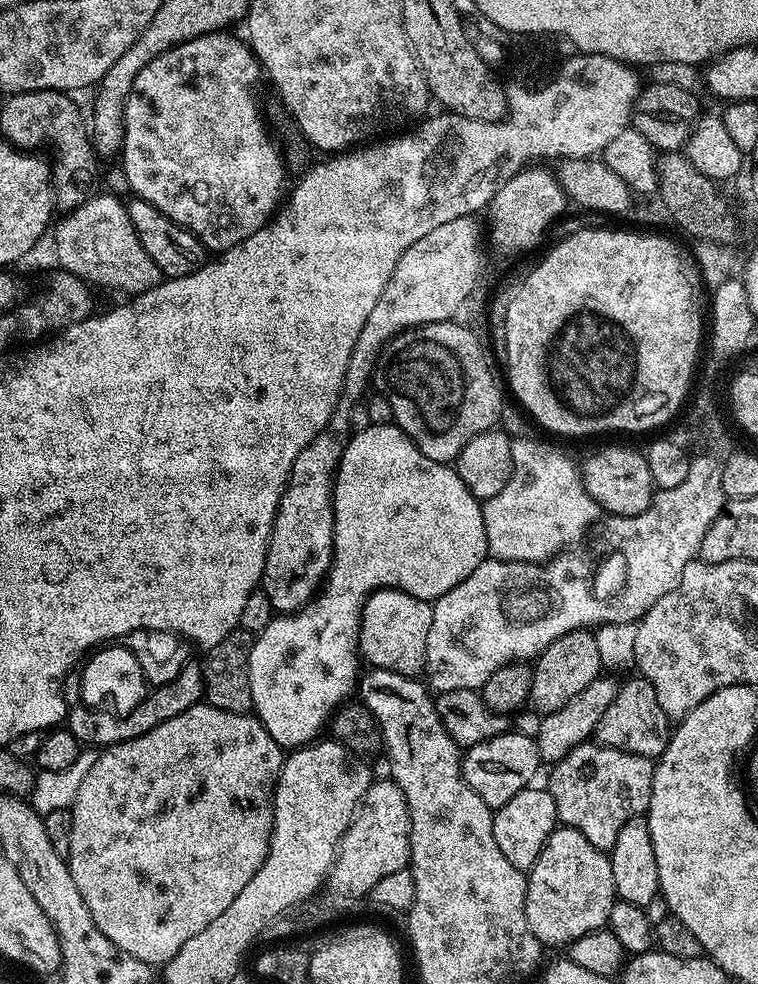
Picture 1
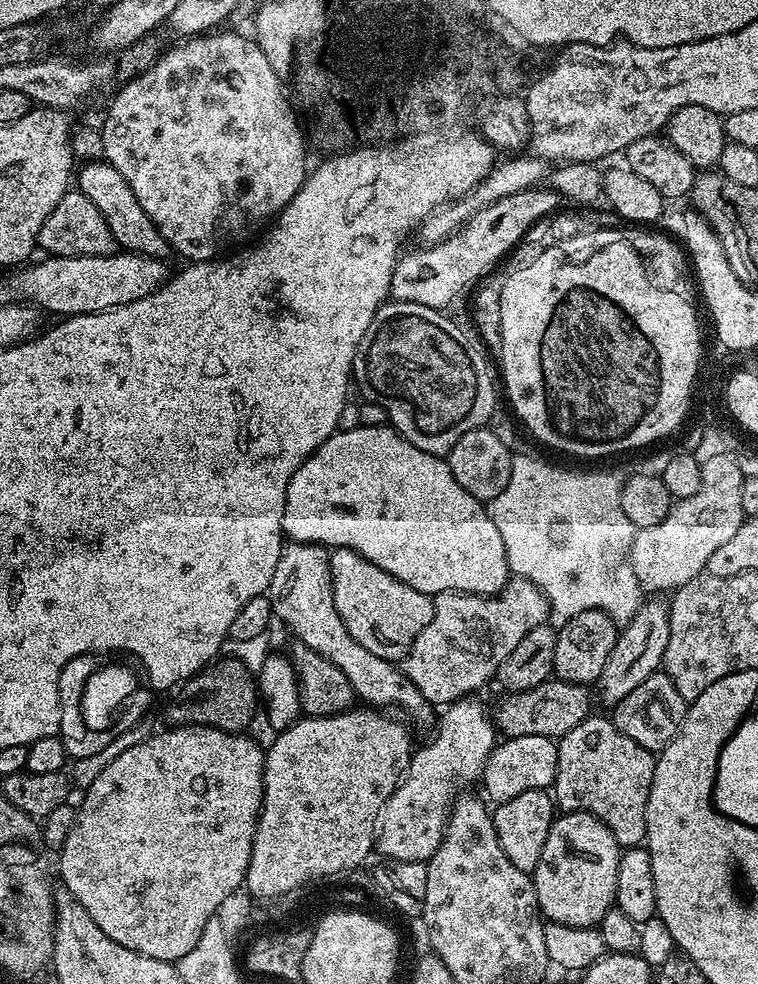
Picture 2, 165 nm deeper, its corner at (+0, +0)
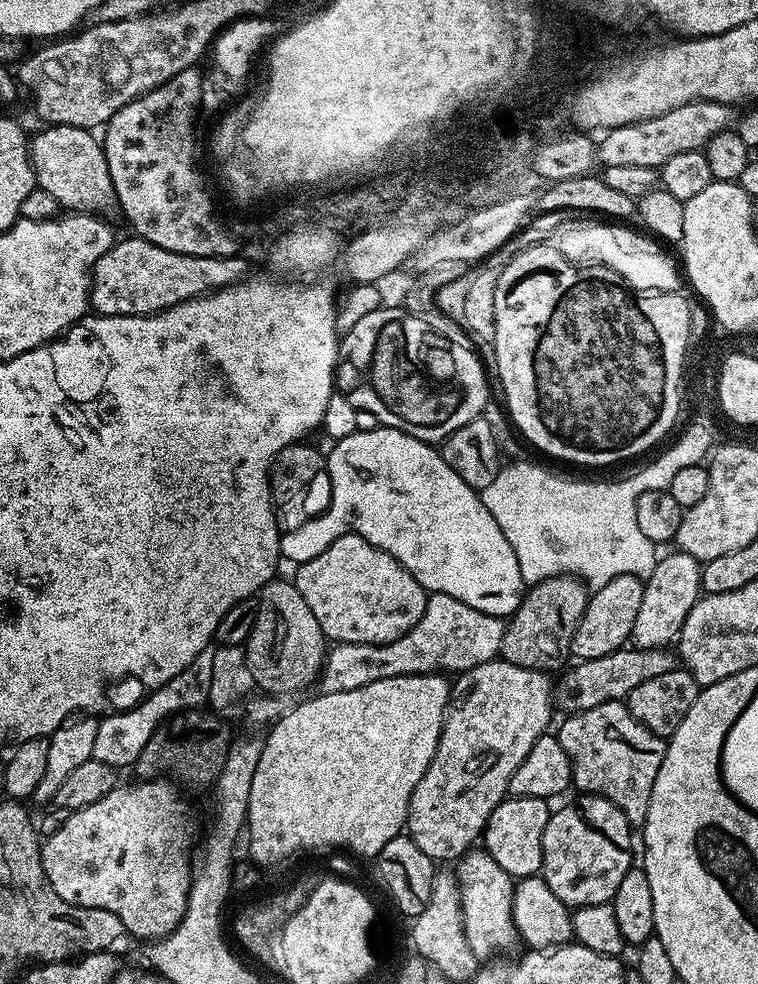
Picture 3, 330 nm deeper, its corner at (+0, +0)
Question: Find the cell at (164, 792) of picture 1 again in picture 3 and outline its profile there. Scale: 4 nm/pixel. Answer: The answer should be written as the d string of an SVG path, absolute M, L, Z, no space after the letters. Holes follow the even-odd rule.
M137 779L135 783L121 783L98 802L72 811L70 818L41 843L40 857L42 870L46 870L46 878L50 886L54 886L58 898L77 904L79 908L110 910L110 914L122 918L122 926L129 937L155 942L171 935L187 910L194 865L192 835L196 832L196 824L188 813L187 802L180 797L181 789L171 779Z

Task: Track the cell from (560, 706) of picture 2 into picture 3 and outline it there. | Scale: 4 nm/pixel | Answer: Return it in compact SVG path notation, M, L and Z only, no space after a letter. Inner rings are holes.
M625 646L614 654L606 654L606 658L579 661L575 665L577 668L569 667L563 673L565 676L555 681L552 690L555 707L559 711L561 708L561 713L571 714L594 710L594 706L602 706L602 702L627 701L630 690L634 690L634 686L642 686L646 678L658 678L658 674L666 674L677 667L677 657L673 653L671 656L670 653L668 648Z

